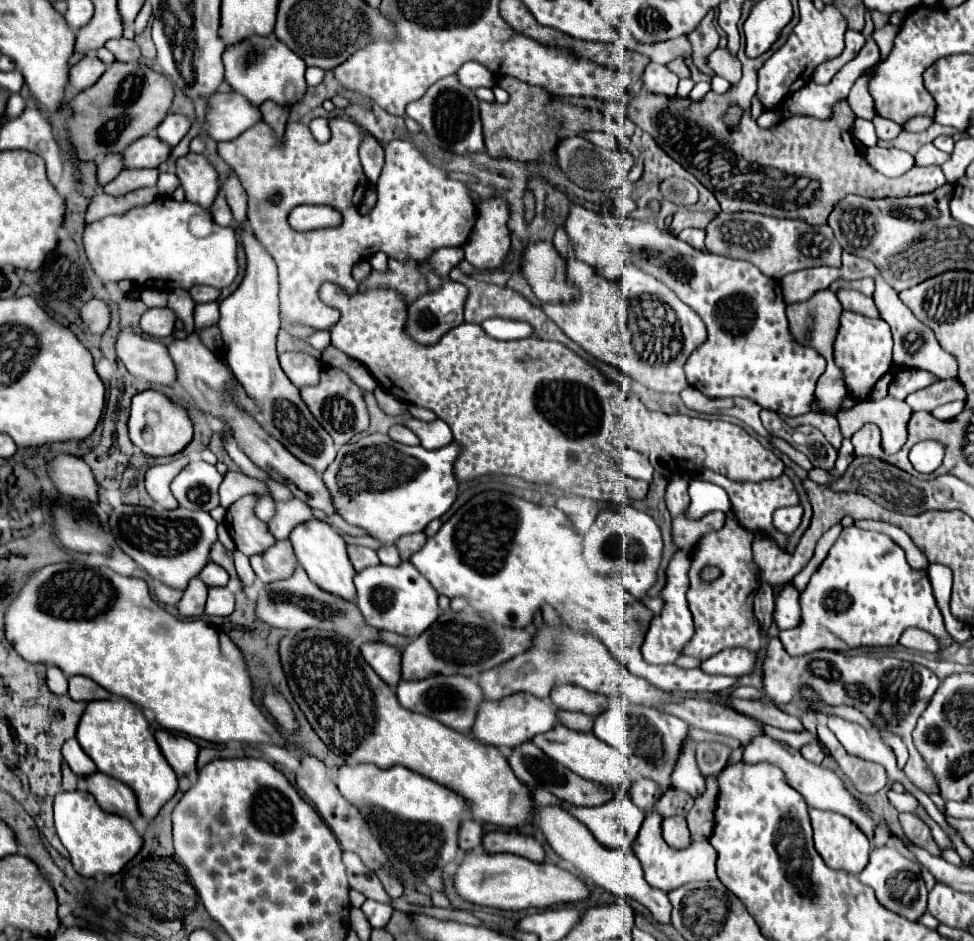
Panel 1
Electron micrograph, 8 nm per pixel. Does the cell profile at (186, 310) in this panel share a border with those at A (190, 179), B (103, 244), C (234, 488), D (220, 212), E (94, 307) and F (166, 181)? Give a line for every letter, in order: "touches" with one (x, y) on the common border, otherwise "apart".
A: apart
B: touches (180, 287)
C: apart
D: apart
E: apart
F: apart

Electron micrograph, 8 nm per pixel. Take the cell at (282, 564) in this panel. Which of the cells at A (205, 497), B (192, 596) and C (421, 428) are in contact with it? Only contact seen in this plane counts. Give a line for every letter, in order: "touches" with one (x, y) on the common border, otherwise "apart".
A: apart
B: apart
C: apart

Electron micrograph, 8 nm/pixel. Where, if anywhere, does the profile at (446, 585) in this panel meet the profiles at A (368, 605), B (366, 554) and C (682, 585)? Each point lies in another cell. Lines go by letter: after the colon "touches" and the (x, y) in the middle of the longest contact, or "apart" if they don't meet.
A: touches (425, 576)
B: apart
C: touches (642, 645)

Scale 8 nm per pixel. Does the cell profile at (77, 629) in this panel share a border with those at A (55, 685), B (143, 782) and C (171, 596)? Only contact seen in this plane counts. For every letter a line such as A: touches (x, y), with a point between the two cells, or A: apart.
A: touches (60, 669)
B: touches (130, 702)
C: touches (158, 601)

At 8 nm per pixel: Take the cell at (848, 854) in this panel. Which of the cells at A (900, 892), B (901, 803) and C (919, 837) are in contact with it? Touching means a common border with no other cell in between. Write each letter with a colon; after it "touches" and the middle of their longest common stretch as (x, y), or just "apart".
A: touches (867, 862)
B: apart
C: apart

